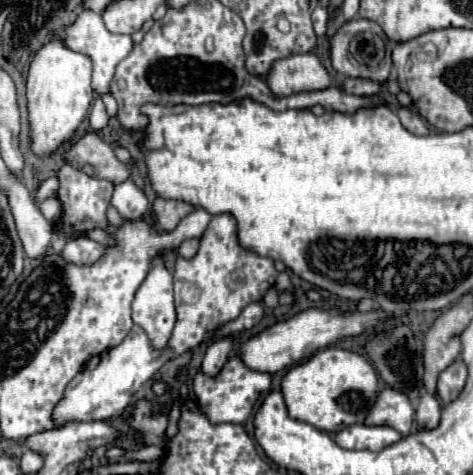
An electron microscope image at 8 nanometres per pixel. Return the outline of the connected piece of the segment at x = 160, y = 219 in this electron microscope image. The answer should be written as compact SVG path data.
M160 197L152 203L152 209L160 231L174 231L180 219L184 219L188 213L194 211L194 207L184 201L172 201L172 199L160 199Z

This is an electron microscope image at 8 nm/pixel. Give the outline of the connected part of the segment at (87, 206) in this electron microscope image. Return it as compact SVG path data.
M64 165L58 169L58 199L62 203L62 217L60 223L54 225L54 231L58 231L64 237L82 237L92 229L108 229L108 217L106 211L110 207L110 197L114 191L114 183L94 179L70 165Z

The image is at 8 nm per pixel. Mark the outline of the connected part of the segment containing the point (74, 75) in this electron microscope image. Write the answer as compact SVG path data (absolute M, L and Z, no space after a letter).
M54 35L48 43L44 43L28 71L28 113L30 113L30 131L32 131L32 151L36 155L46 155L54 151L58 145L68 141L76 127L86 117L94 89L90 85L92 61L84 53L70 51L64 43L62 35Z

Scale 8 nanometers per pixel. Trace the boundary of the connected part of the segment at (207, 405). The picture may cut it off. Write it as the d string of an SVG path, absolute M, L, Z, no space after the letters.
M234 355L224 369L220 371L220 375L216 377L206 377L202 373L198 373L194 377L194 395L196 401L200 403L200 407L204 409L206 417L212 423L234 423L234 425L242 425L248 421L248 417L252 415L260 395L270 391L270 375L268 373L258 373L248 369L238 355Z

